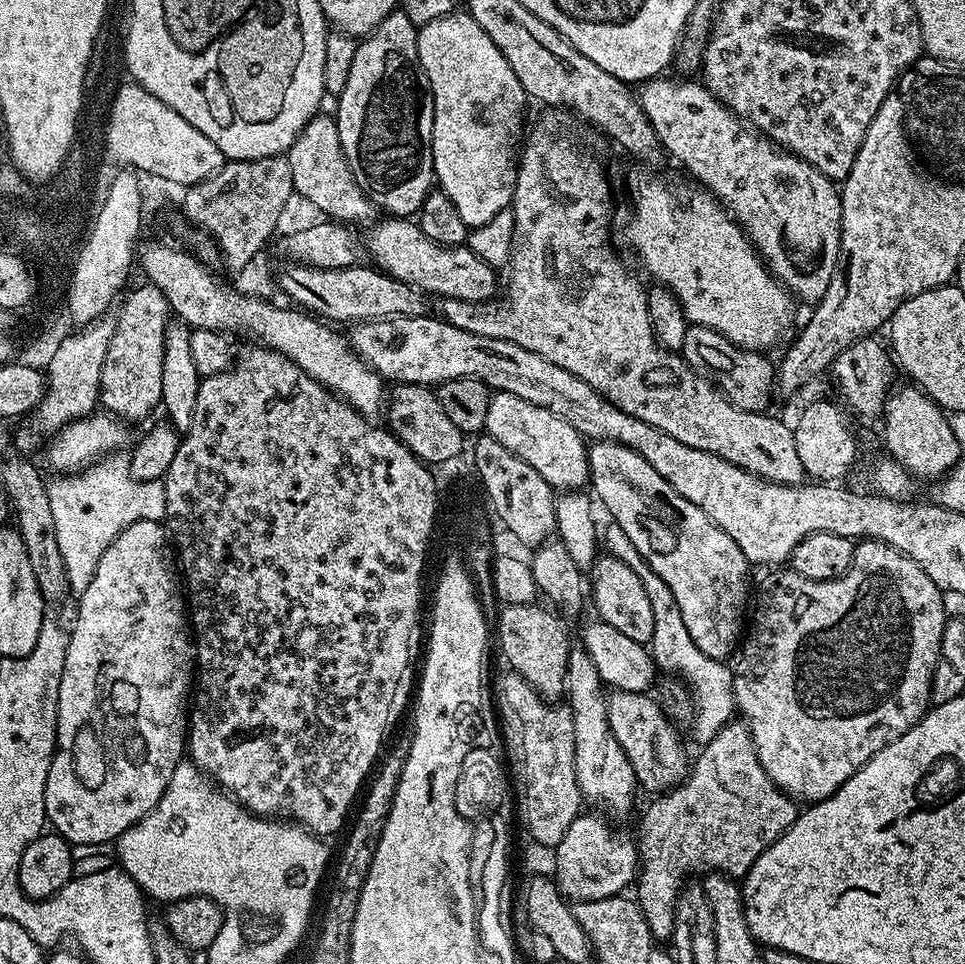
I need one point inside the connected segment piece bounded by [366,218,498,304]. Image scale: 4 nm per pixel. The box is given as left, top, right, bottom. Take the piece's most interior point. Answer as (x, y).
(401, 250)

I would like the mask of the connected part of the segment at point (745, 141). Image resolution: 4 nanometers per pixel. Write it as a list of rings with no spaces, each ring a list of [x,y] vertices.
[[[653,78],[647,82],[641,83],[638,88],[638,97],[642,110],[646,114],[646,118],[650,118],[650,126],[654,126],[654,134],[658,134],[660,139],[660,147],[665,153],[668,152],[689,172],[687,175],[691,177],[697,185],[703,186],[707,191],[711,192],[725,209],[730,213],[733,220],[744,229],[748,239],[752,241],[756,251],[760,253],[763,261],[768,266],[768,271],[793,293],[797,301],[805,300],[808,306],[814,306],[826,294],[826,286],[830,286],[830,278],[836,269],[836,263],[840,257],[840,194],[837,185],[830,178],[826,178],[826,174],[822,174],[814,166],[810,166],[802,158],[798,158],[794,153],[787,151],[775,144],[766,136],[761,136],[759,132],[750,130],[749,125],[745,123],[741,117],[735,112],[731,112],[729,108],[720,100],[712,95],[709,88],[704,87],[703,83],[697,82],[695,79],[684,78],[675,84],[672,80],[664,80],[665,78]]]

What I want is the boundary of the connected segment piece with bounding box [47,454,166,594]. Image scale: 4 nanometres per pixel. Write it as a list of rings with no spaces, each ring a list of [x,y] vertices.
[[[124,454],[105,456],[97,464],[91,464],[82,472],[60,474],[47,481],[50,494],[50,511],[54,514],[54,531],[58,534],[58,551],[62,554],[62,563],[66,566],[66,578],[69,589],[79,594],[90,586],[94,574],[98,570],[98,562],[102,562],[102,554],[110,550],[110,542],[126,530],[126,526],[134,526],[139,520],[159,520],[166,517],[166,490],[163,480],[142,482],[135,480],[130,474],[130,459]]]

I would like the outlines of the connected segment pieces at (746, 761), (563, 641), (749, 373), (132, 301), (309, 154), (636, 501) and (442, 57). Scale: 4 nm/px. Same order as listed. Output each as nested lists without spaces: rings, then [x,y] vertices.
[[[731,722],[725,725],[722,730],[718,730],[718,734],[714,734],[714,738],[710,738],[710,742],[703,745],[699,749],[700,753],[695,753],[694,759],[690,764],[690,771],[686,779],[677,784],[675,788],[665,791],[663,794],[657,795],[656,800],[644,812],[644,817],[640,820],[640,834],[638,833],[638,847],[639,847],[639,869],[638,875],[634,881],[635,899],[638,901],[642,914],[646,918],[646,922],[652,931],[653,941],[660,942],[660,940],[667,941],[672,935],[672,923],[674,922],[674,908],[676,907],[676,898],[680,895],[680,889],[685,887],[686,879],[684,875],[696,871],[699,874],[707,874],[710,872],[723,872],[725,876],[733,878],[743,878],[750,866],[754,866],[754,862],[759,858],[768,847],[779,838],[782,833],[796,821],[798,815],[797,801],[793,800],[791,796],[780,789],[774,781],[772,781],[766,774],[766,770],[760,765],[756,747],[752,741],[752,736],[748,733],[748,726],[743,722]]]
[[[539,603],[531,604],[509,604],[501,607],[500,625],[495,625],[494,632],[500,635],[500,652],[508,659],[507,667],[516,672],[524,679],[530,687],[542,697],[543,700],[556,702],[565,695],[566,666],[568,665],[568,632],[560,625],[561,617],[555,611],[547,612],[544,608],[539,608]]]
[[[689,324],[682,346],[678,351],[684,361],[700,375],[711,378],[715,387],[724,393],[725,398],[743,412],[764,412],[774,396],[774,364],[765,353],[739,348],[718,330]]]
[[[141,284],[141,288],[136,288],[129,294],[120,312],[118,311],[114,338],[110,338],[110,350],[106,352],[100,379],[100,404],[103,411],[125,422],[146,419],[155,408],[157,410],[162,400],[164,332],[170,321],[170,309],[162,290],[158,290],[155,284]]]
[[[318,114],[313,120],[308,121],[308,125],[300,131],[297,138],[287,150],[288,161],[290,162],[290,174],[294,178],[294,192],[297,197],[301,196],[308,204],[313,204],[320,212],[325,212],[325,217],[331,218],[336,222],[353,222],[352,220],[368,220],[371,221],[372,215],[378,212],[372,199],[364,193],[358,186],[358,182],[354,182],[354,174],[350,170],[350,166],[346,162],[346,154],[342,150],[342,142],[338,134],[338,126],[335,119],[331,115]]]
[[[597,440],[589,447],[588,475],[595,499],[599,503],[601,500],[615,524],[626,530],[630,542],[634,542],[638,554],[646,558],[650,570],[654,570],[654,574],[658,574],[658,578],[662,578],[662,582],[670,586],[670,594],[674,594],[674,602],[678,602],[678,610],[682,610],[682,622],[686,622],[686,630],[690,633],[690,638],[694,638],[694,646],[698,646],[698,650],[702,650],[702,654],[710,658],[727,661],[741,643],[742,629],[746,624],[746,609],[750,604],[750,565],[738,542],[734,542],[730,534],[726,534],[708,515],[698,510],[694,502],[682,498],[682,494],[678,494],[678,490],[674,490],[674,486],[670,486],[670,482],[666,482],[666,478],[662,478],[662,474],[658,474],[658,470],[654,470],[654,466],[646,462],[646,458],[642,458],[642,454],[618,442]]]
[[[454,10],[449,16],[419,25],[416,37],[418,58],[434,102],[432,171],[435,183],[439,191],[454,202],[454,210],[458,210],[458,218],[462,218],[467,228],[481,228],[494,218],[494,214],[505,211],[511,205],[516,185],[518,149],[526,132],[524,111],[530,104],[530,97],[524,92],[501,50],[467,11]]]

